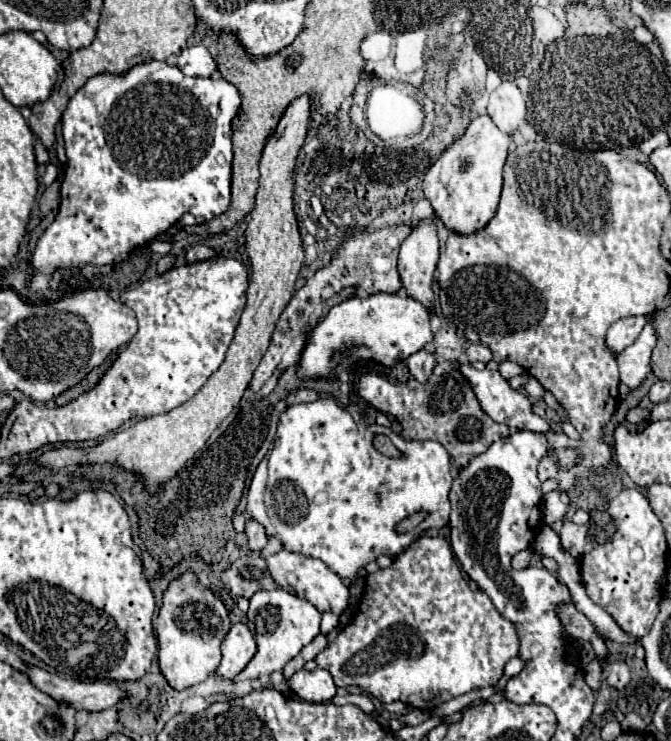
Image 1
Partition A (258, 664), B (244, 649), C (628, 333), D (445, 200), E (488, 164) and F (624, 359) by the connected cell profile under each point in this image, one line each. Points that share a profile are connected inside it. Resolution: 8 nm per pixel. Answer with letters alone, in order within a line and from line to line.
A
B
C
D E
F

